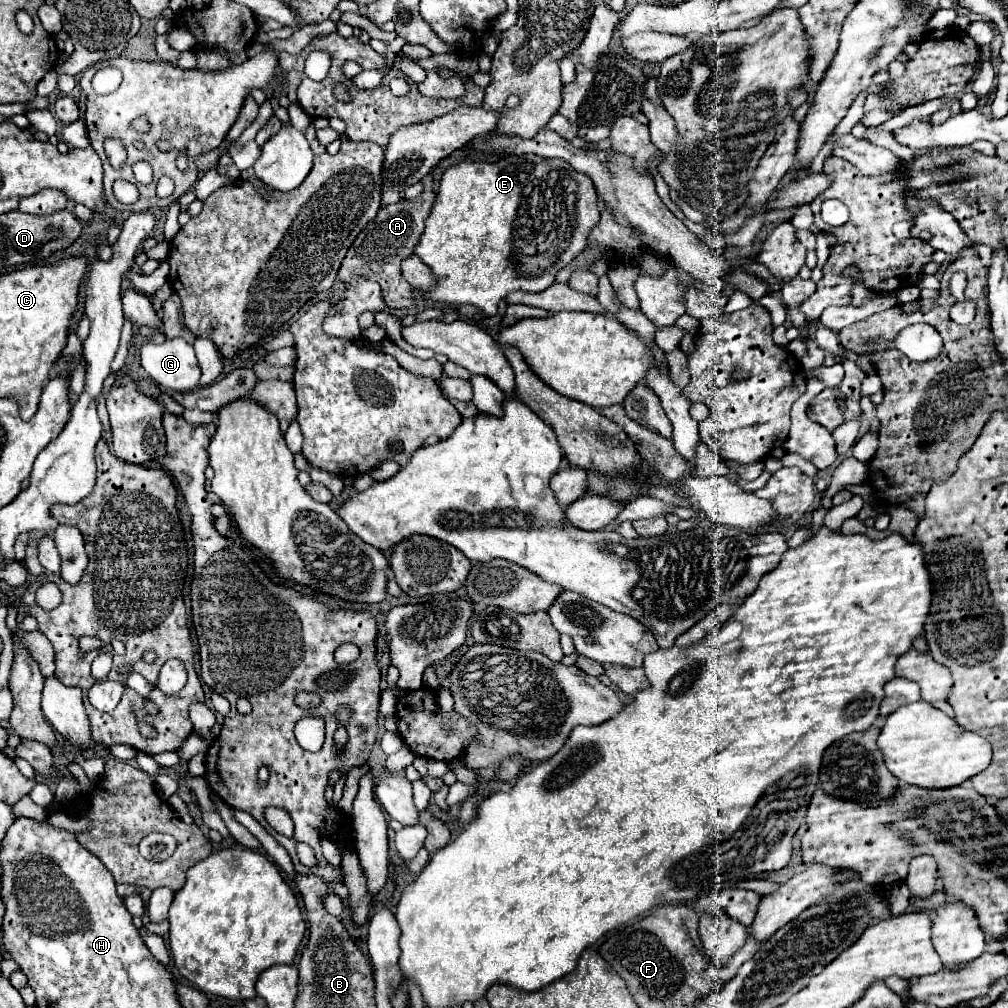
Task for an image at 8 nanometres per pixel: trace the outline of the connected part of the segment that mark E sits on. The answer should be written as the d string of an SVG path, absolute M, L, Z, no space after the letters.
M530 153L530 155L510 155L510 157L500 159L496 163L488 163L488 161L462 161L458 165L448 167L446 173L440 179L440 189L438 189L438 195L436 195L436 201L434 201L434 209L432 209L430 217L426 219L426 233L422 233L422 239L416 245L416 255L438 277L438 285L428 293L428 299L442 301L442 303L452 303L456 307L468 303L468 305L478 307L486 317L494 317L500 299L506 297L510 291L528 291L528 293L540 293L540 291L544 291L546 287L550 287L554 283L554 277L556 277L558 269L566 267L570 261L576 259L576 255L580 251L584 251L588 231L600 219L596 201L598 201L598 197L596 197L596 189L594 189L592 179L586 177L584 173L572 169L562 159L544 159L544 157L538 157L538 155L532 155Z

